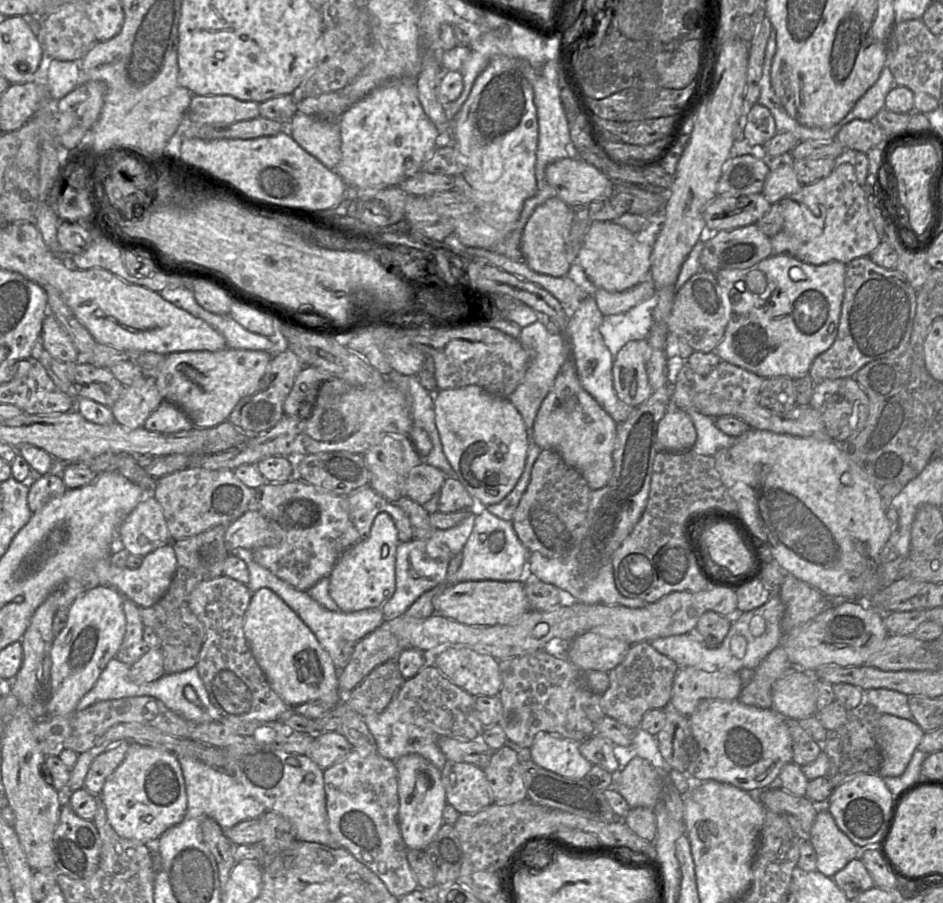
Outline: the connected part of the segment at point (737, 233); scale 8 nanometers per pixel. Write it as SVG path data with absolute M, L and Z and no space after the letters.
M755 224L710 233L700 255L701 268L713 274L722 269L751 269L773 255L770 238Z

